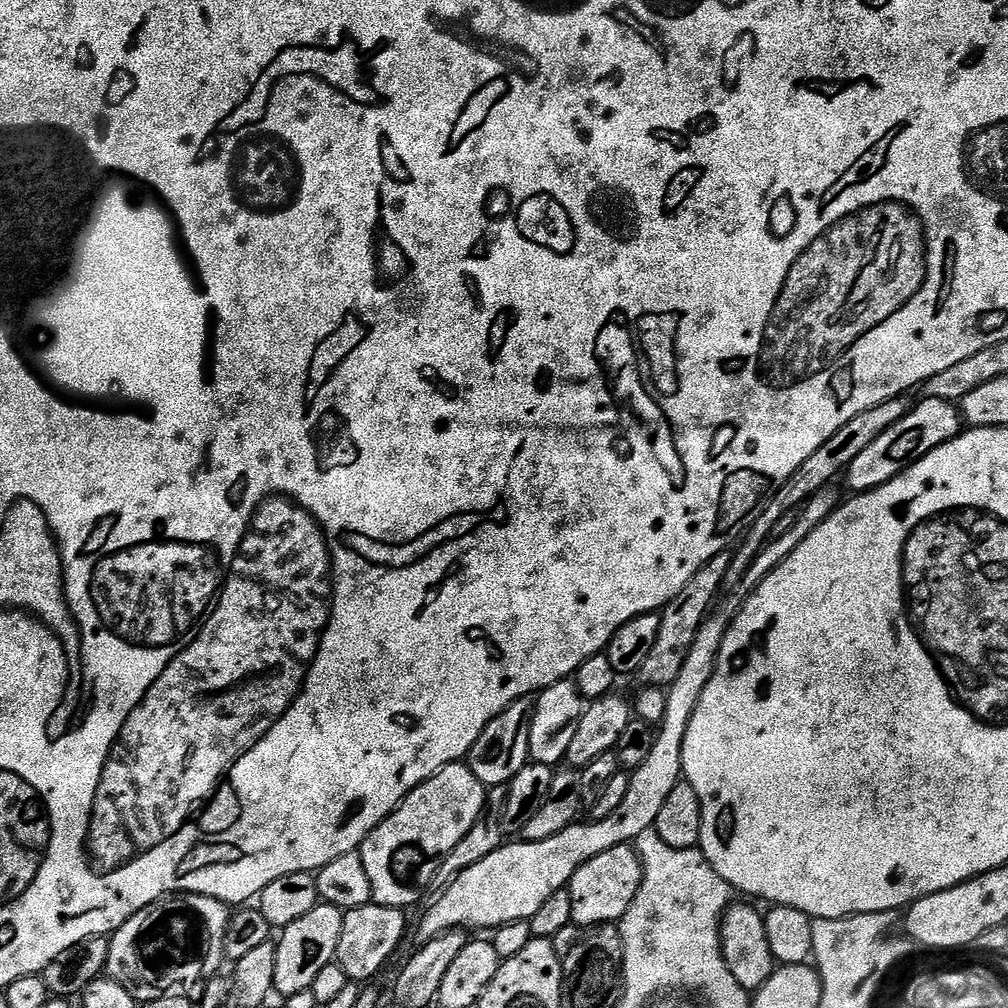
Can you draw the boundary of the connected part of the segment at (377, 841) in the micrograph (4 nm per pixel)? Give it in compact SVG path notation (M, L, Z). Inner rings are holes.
M457 762L446 766L438 774L434 774L426 782L422 782L415 790L402 801L389 816L383 820L381 824L369 834L364 843L360 845L358 851L362 858L363 864L366 866L366 874L370 878L370 886L372 887L372 903L381 904L382 906L390 906L391 908L402 908L405 910L411 909L411 904L416 904L420 900L420 895L427 890L428 887L433 887L436 879L436 871L440 868L440 862L445 856L450 854L450 850L454 850L454 846L458 846L458 842L462 842L462 838L466 838L466 834L470 834L470 830L480 821L480 817L486 811L486 799L484 800L484 792L486 786L471 770L468 769L467 763Z

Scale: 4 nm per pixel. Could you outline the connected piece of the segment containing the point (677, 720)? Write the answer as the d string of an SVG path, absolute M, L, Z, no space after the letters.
M836 486L818 490L818 494L810 497L807 504L799 509L798 515L791 521L793 524L789 523L783 531L773 535L764 545L764 549L753 558L744 577L737 584L731 585L732 593L728 597L725 595L705 617L678 678L674 678L674 682L666 689L666 714L660 719L654 750L650 750L646 762L642 762L642 766L629 775L626 798L622 798L618 810L601 820L587 822L588 824L574 823L562 830L562 834L554 834L554 838L546 838L542 842L524 840L505 843L494 850L494 854L482 858L482 862L474 862L474 866L462 870L462 874L458 874L458 878L454 878L441 891L444 893L425 910L424 917L416 928L417 941L433 940L455 928L495 930L510 922L529 921L550 899L550 894L558 894L558 890L567 888L580 864L590 862L590 858L598 858L602 850L614 850L614 846L632 844L646 830L656 827L658 813L662 811L666 798L670 798L670 790L674 790L674 786L682 782L682 742L686 738L690 718L694 718L698 698L702 698L702 690L706 690L706 682L710 682L714 666L718 662L726 630L732 625L750 594L754 594L754 590L762 586L764 579L775 568L782 566L782 562L786 562L786 558L790 558L790 554L794 554L798 546L802 546L802 542L806 542L812 531L832 511L840 507L841 503L842 495L840 496Z

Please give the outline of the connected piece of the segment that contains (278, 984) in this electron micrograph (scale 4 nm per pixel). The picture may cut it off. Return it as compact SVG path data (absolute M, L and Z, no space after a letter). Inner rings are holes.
M321 902L316 905L314 910L310 910L310 914L306 914L303 918L298 918L298 922L290 922L290 926L282 929L279 933L280 940L278 936L275 941L278 962L274 962L274 992L277 997L280 995L281 998L287 998L311 989L314 978L318 978L319 972L336 959L338 938L342 938L343 921L344 912L341 909L336 908L333 904Z

